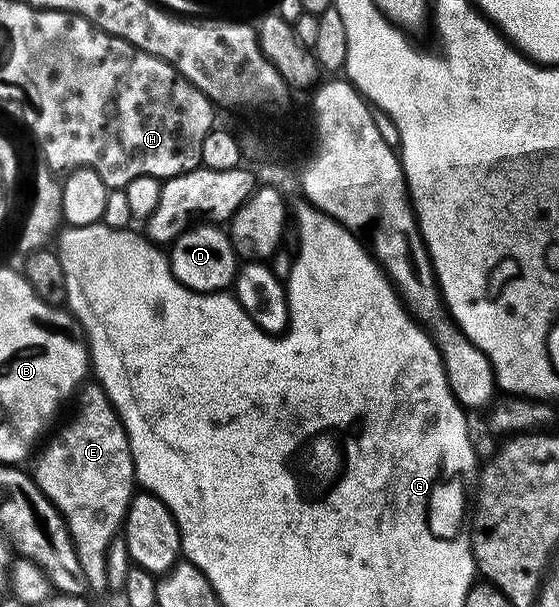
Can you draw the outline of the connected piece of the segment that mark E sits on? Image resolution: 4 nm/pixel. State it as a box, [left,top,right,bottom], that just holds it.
[33,385,137,588]

